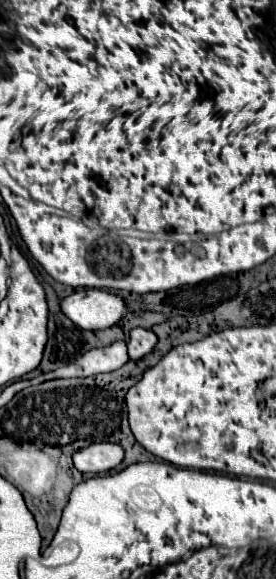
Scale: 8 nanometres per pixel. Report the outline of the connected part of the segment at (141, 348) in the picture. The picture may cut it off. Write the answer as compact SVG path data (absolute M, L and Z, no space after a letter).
M143 327L131 329L129 341L127 341L129 357L131 359L141 359L149 351L153 351L153 347L157 345L157 341L159 341L159 337L151 329L143 329Z

